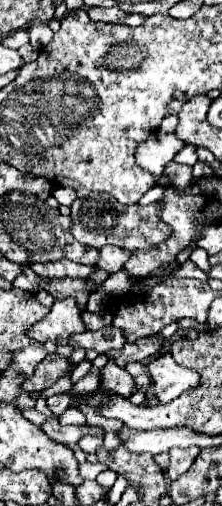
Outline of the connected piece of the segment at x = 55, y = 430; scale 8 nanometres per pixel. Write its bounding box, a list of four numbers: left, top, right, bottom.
[40,418,104,444]

